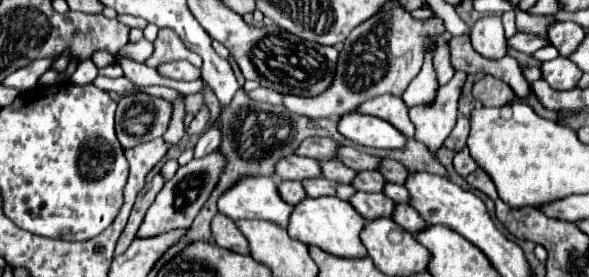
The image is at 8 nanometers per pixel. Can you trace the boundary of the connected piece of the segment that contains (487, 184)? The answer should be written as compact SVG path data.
M477 168L475 172L471 172L471 174L467 176L467 182L469 182L473 188L481 190L483 194L487 194L491 200L495 200L495 198L497 198L497 190L495 190L493 180L491 180L491 178L489 178L489 174L487 174L487 172L483 172L481 168Z

